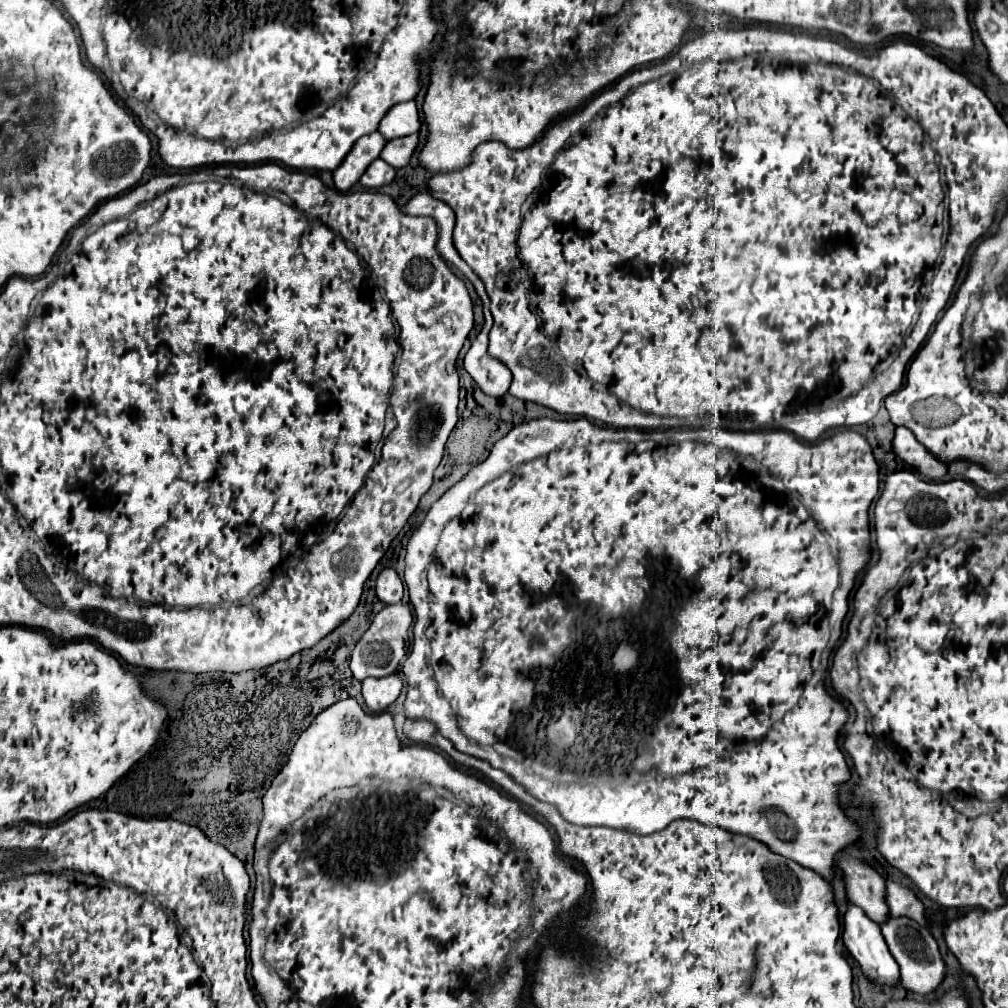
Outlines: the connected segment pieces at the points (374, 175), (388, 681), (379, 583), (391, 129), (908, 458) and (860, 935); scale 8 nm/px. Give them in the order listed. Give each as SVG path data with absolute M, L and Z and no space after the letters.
M378 158L366 168L366 172L360 178L360 184L364 188L380 188L384 184L390 184L394 180L394 174L396 174L396 170Z
M390 674L386 678L366 678L362 682L362 696L366 706L372 712L386 710L402 690L402 678L398 674Z
M384 568L376 578L376 596L384 604L398 604L402 600L404 584L394 568Z
M410 100L410 102L402 102L402 104L390 108L390 112L386 112L386 116L382 118L378 132L382 136L386 136L386 140L392 140L392 138L414 134L414 132L418 132L418 128L420 128L418 110L416 110L414 100Z
M904 426L896 428L896 436L894 436L892 446L894 446L894 452L906 464L920 470L924 476L928 476L932 480L942 480L946 476L946 472L948 472L946 462L938 460L924 444L920 444L908 428L904 428Z
M846 902L846 908L848 910L844 914L844 932L842 932L844 946L858 960L862 972L870 980L894 986L900 978L898 964L892 958L884 942L884 936L880 934L880 926L874 924L856 904Z

